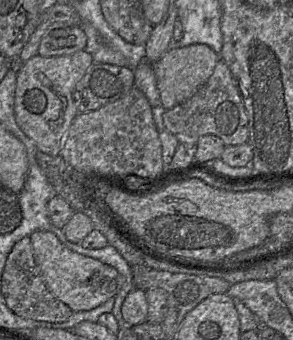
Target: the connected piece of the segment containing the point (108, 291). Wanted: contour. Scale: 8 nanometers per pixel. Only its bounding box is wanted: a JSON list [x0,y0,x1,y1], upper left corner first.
[30,231,125,312]

